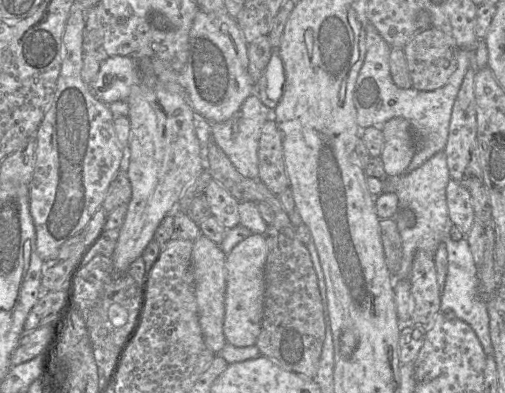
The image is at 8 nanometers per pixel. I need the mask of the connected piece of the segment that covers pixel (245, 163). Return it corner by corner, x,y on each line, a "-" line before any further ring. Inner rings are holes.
252,93
242,103
239,110
228,120
220,123
210,123
210,139
226,154
240,175
249,179
258,179
258,148
262,128
272,117
272,112

